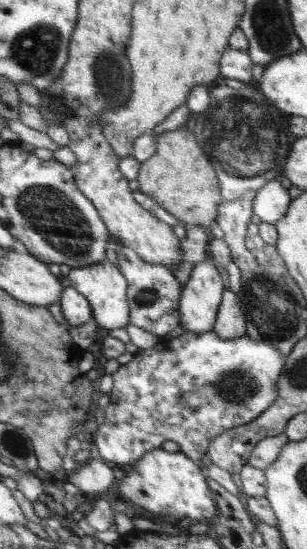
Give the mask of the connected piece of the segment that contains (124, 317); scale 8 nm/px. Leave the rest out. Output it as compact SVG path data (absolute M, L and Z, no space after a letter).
M108 259L88 267L73 268L67 276L71 286L89 302L93 317L99 328L115 329L129 325L129 304L126 299L127 281L117 265Z

